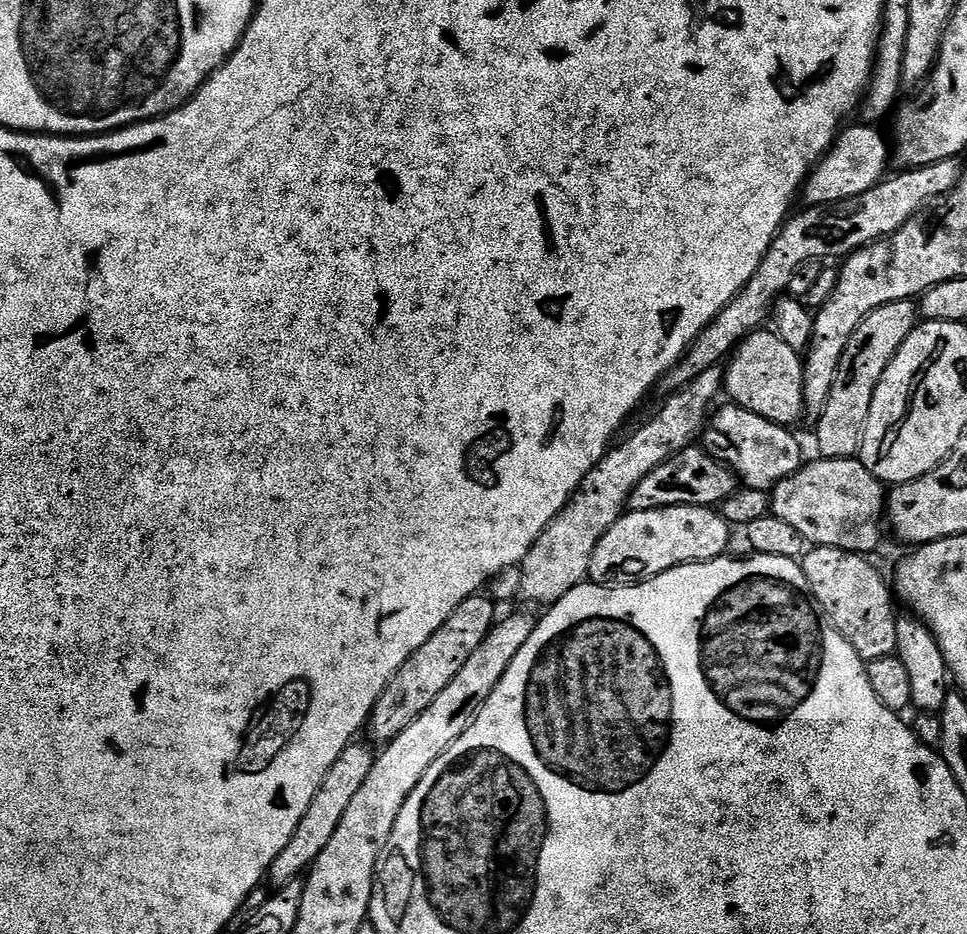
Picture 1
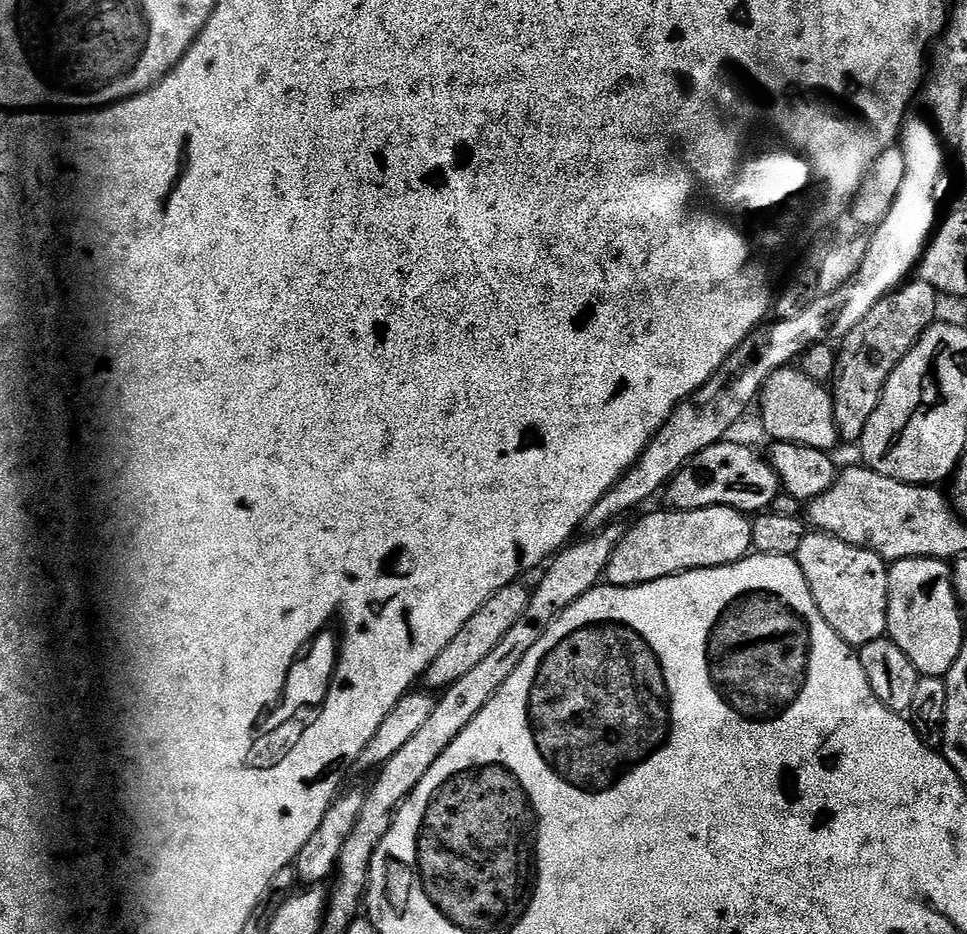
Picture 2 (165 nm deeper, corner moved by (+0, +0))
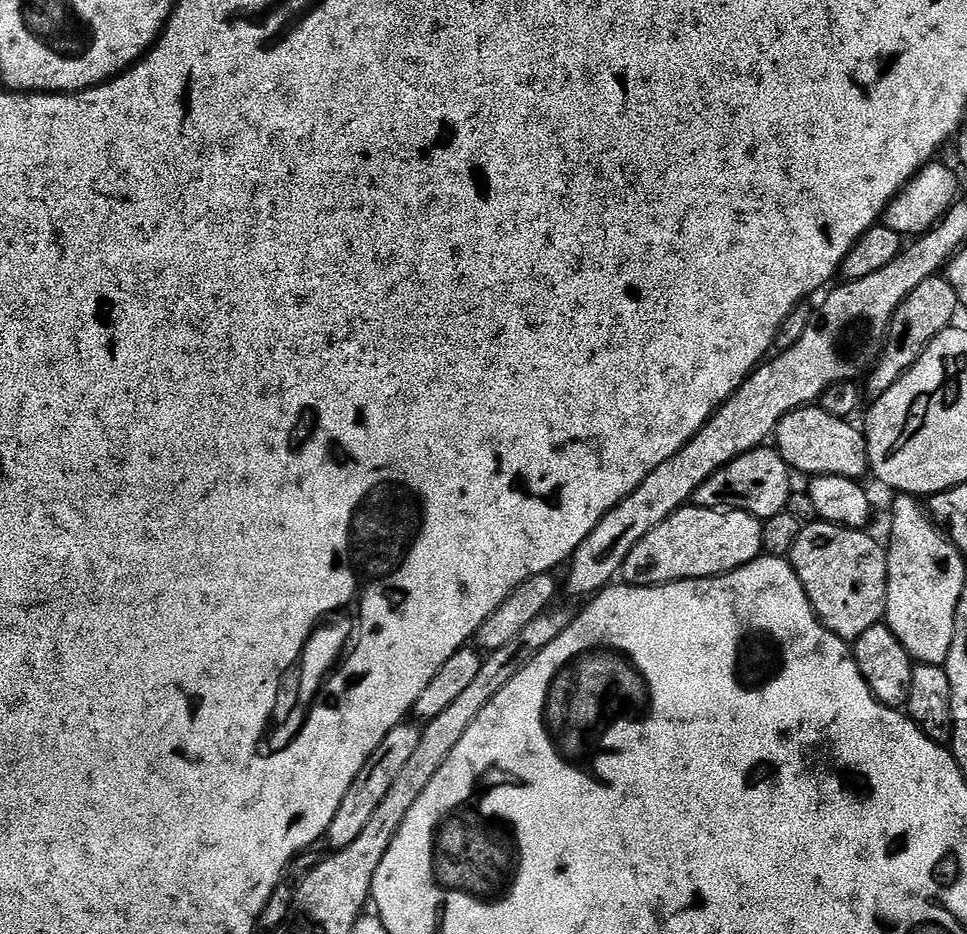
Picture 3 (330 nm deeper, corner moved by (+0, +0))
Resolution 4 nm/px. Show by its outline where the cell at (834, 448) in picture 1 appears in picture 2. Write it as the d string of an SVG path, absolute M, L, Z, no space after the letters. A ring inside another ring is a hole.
M919 278L913 279L891 292L886 298L882 298L882 302L878 302L878 306L874 306L874 310L870 310L870 314L866 314L866 318L862 318L862 322L858 322L858 326L854 326L854 330L850 330L850 334L844 337L844 349L841 347L836 357L836 378L830 385L834 418L841 441L859 442L862 438L866 422L870 422L870 414L874 414L890 374L896 369L898 362L902 362L905 354L922 338L925 330L931 324L937 323L936 311L940 308L940 300L942 301L941 293L937 292L934 286Z

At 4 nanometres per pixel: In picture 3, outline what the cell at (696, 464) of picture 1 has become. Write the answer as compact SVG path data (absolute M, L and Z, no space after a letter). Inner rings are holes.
M761 446L734 458L734 462L710 474L710 478L706 478L702 486L698 486L698 490L691 498L691 503L697 508L749 512L750 515L763 522L787 509L788 500L794 491L792 479L794 476L788 463L780 457L775 447Z

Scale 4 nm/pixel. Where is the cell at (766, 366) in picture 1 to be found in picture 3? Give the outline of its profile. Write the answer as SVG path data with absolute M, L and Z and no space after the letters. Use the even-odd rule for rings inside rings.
M819 406L795 408L782 418L782 422L778 422L774 447L793 473L805 472L808 478L838 474L842 478L859 481L870 472L868 441L865 433L861 429L859 432L854 425L842 418L834 418L834 414L826 414L826 410Z

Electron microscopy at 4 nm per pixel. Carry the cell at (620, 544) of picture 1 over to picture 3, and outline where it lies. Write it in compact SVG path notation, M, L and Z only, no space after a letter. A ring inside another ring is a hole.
M685 506L670 514L666 522L658 522L658 526L654 526L654 530L650 530L650 534L646 534L630 554L626 554L622 580L634 588L655 588L658 584L673 584L679 580L705 580L708 576L724 576L735 568L746 566L763 552L761 521L749 512Z

